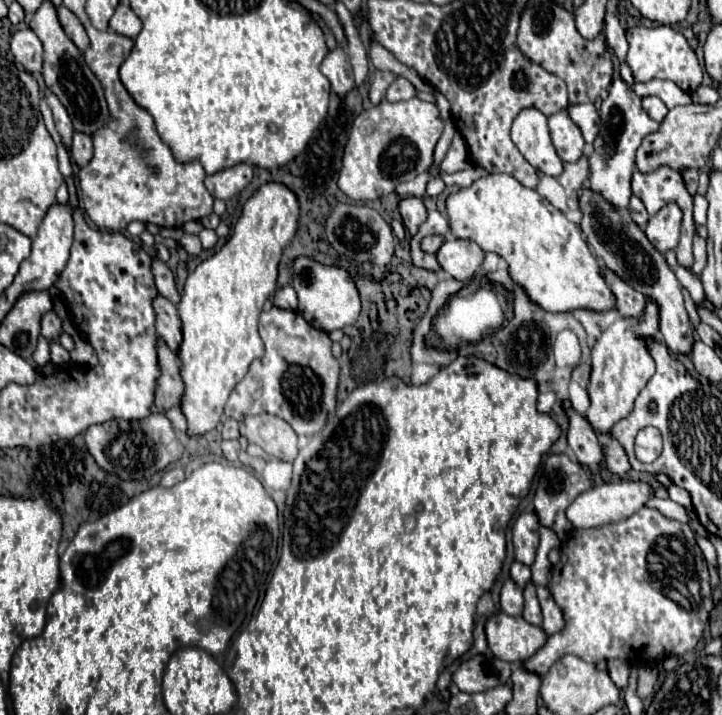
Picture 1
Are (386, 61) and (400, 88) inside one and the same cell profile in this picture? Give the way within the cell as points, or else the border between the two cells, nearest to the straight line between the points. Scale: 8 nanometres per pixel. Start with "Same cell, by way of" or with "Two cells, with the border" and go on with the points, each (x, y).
Two cells, with the border (396, 76), (401, 76), (405, 77), (405, 79), (408, 79), (413, 84), (413, 87), (415, 87), (416, 92)

